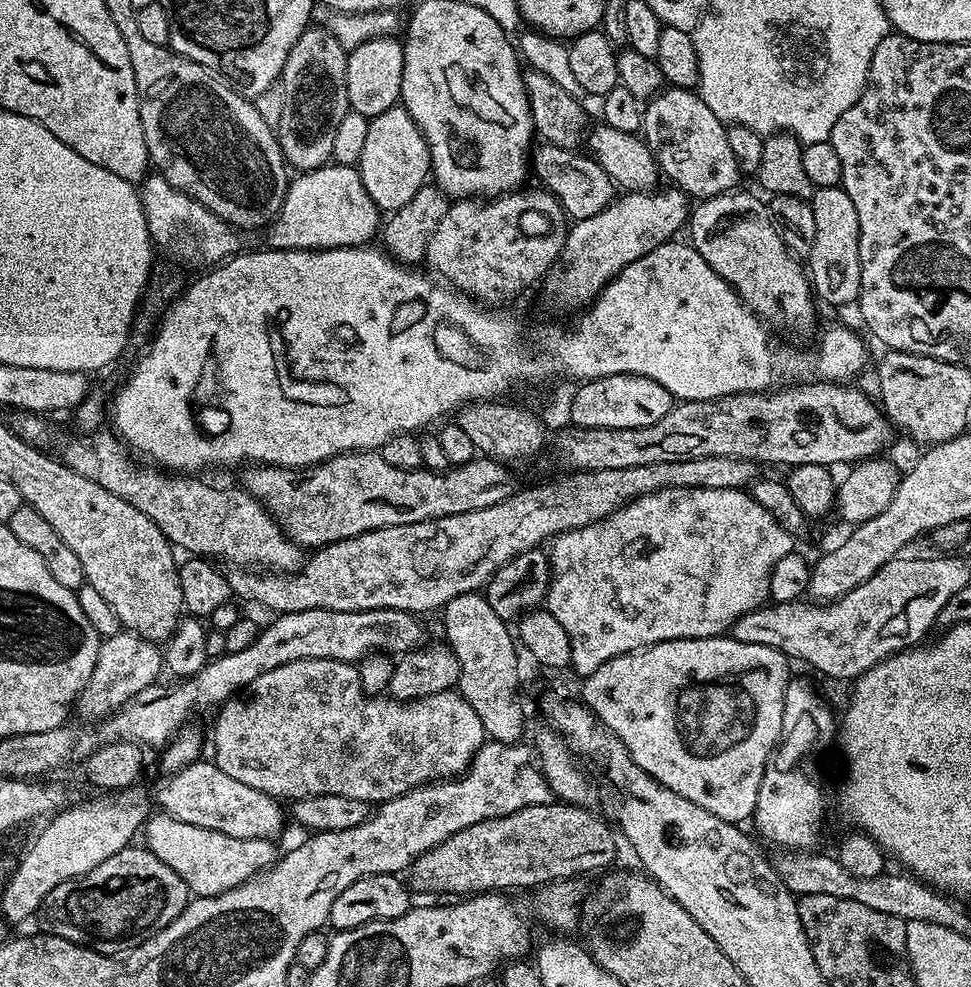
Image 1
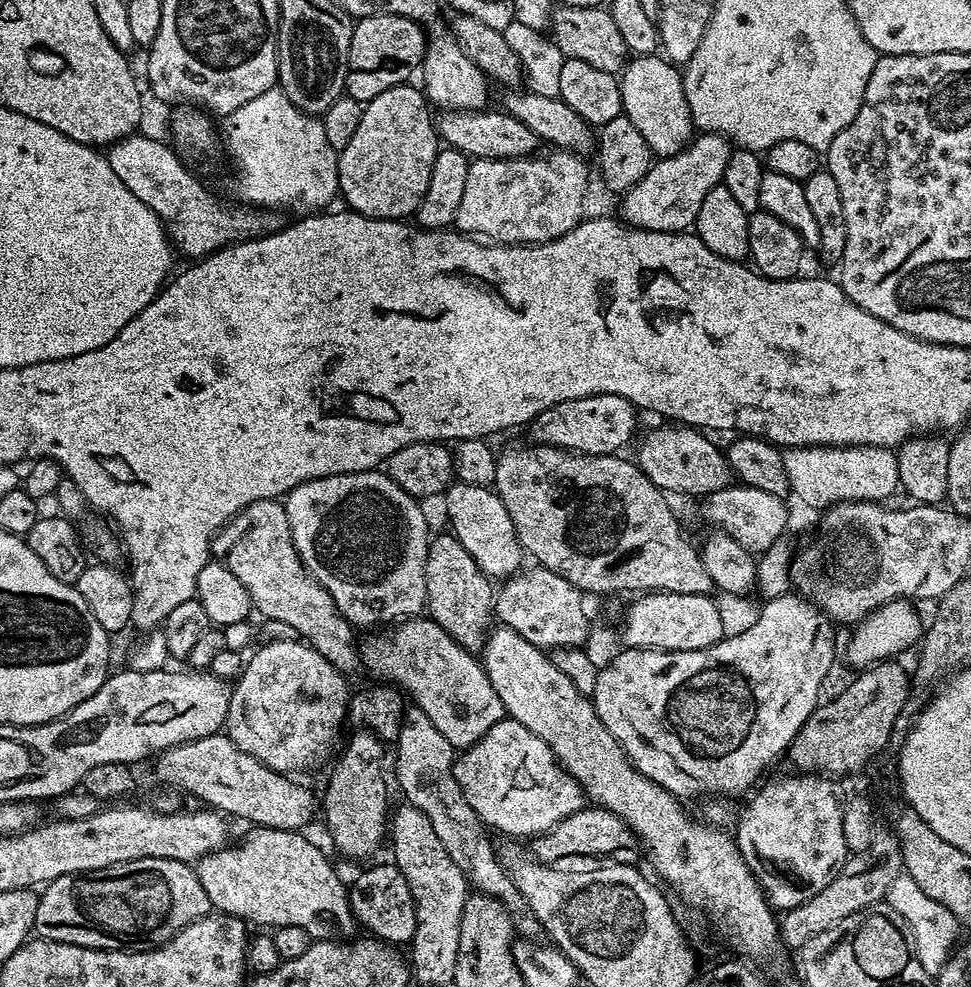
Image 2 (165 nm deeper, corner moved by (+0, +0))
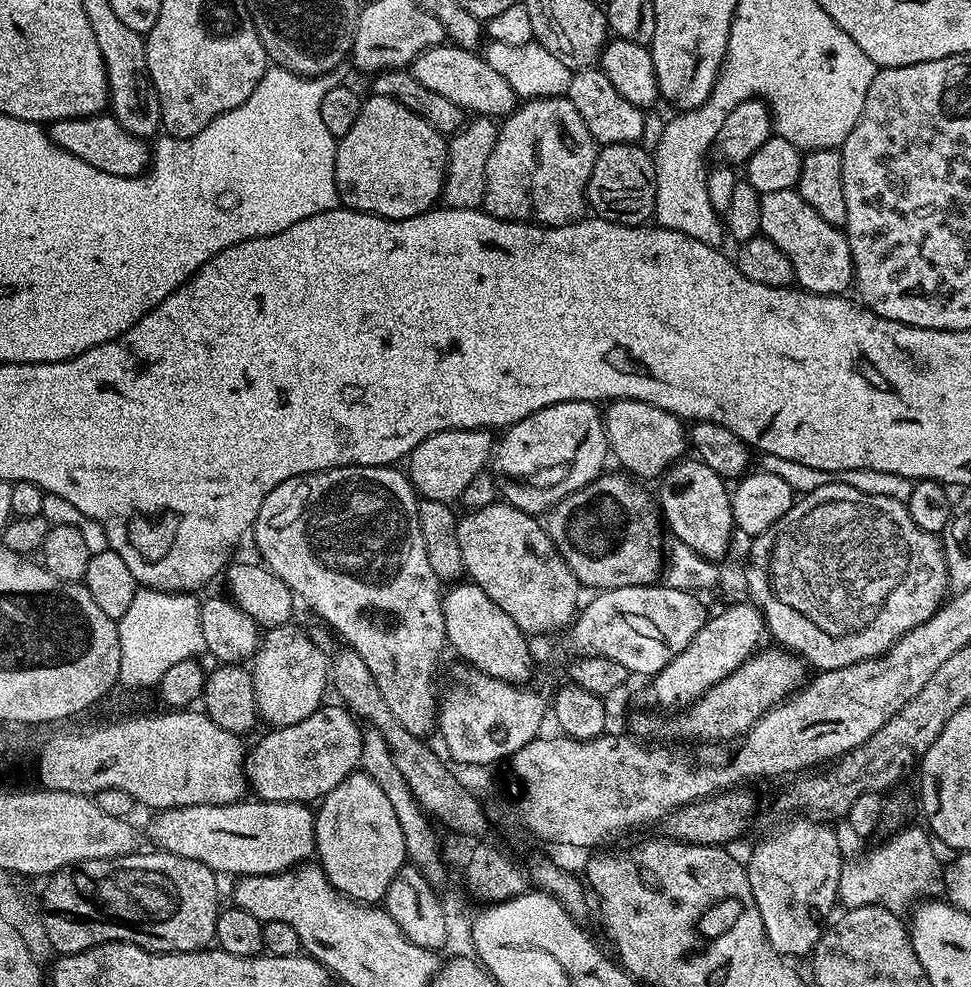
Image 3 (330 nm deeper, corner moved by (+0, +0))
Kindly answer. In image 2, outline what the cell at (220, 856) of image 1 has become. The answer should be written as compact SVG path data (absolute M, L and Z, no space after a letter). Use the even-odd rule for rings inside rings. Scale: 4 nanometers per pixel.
M277 828L247 829L249 832L240 841L229 843L216 852L206 854L195 861L198 882L202 882L202 890L210 898L213 909L225 916L236 916L249 925L269 924L275 930L282 926L298 926L306 930L306 934L317 940L347 941L358 932L356 917L348 901L349 889L340 881L338 873L332 869L328 856L316 844L311 844L304 837L303 831L278 830Z

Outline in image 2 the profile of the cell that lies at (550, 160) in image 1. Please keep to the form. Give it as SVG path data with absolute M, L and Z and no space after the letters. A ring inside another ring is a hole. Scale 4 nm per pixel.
M444 110L435 117L436 135L449 148L457 148L459 152L472 160L513 160L533 155L537 151L538 138L522 122L497 110L477 110L474 112L458 112Z

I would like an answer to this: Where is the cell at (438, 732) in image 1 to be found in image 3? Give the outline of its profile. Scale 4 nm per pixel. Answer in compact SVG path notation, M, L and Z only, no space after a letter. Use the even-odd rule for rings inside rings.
M289 622L263 633L256 655L250 661L254 702L259 719L272 728L285 728L310 718L325 703L324 691L330 688L330 660L296 625Z

